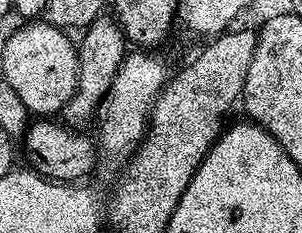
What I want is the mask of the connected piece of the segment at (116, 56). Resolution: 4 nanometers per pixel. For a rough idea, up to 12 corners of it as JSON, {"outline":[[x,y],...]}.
{"outline":[[116,19],[84,29],[77,57],[77,93],[64,123],[94,123],[127,55]]}

